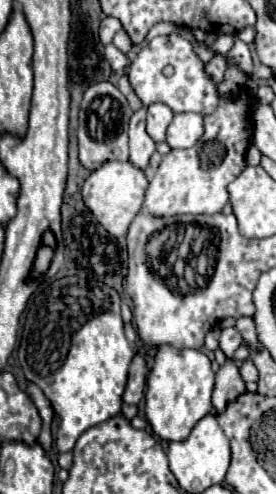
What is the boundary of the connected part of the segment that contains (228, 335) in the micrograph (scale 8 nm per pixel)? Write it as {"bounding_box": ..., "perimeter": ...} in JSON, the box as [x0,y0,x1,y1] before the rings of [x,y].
{"bounding_box":[219,328,241,358],"perimeter":[[[225,328],[221,332],[221,338],[219,338],[219,348],[223,350],[223,354],[227,358],[231,358],[235,354],[235,350],[241,346],[241,336],[235,328]]]}

